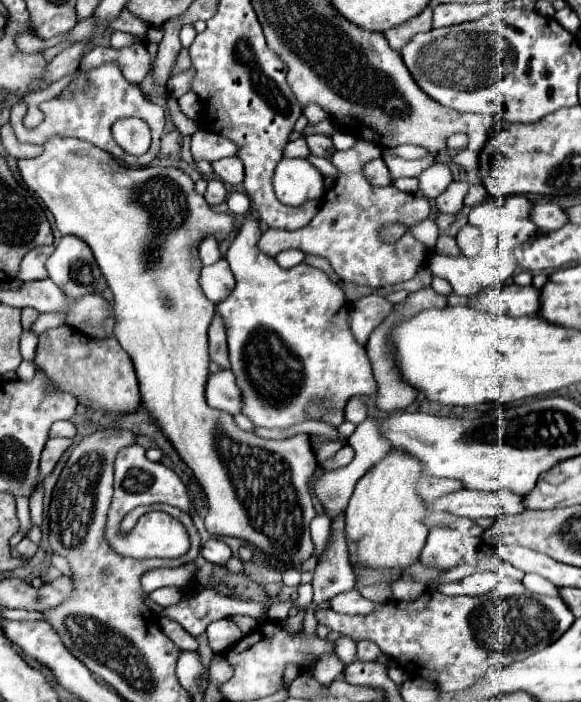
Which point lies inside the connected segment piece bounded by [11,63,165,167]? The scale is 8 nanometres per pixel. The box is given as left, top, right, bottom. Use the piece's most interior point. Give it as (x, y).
(94, 100)

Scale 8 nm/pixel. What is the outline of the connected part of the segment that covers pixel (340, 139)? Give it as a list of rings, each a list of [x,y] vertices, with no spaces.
[[[337,131],[331,139],[333,139],[335,149],[349,149],[349,147],[353,147],[357,143],[357,139],[353,135],[349,135],[347,131]]]

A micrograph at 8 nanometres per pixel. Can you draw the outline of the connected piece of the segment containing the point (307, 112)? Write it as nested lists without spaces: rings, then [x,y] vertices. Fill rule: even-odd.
[[[315,105],[305,107],[305,109],[303,109],[303,115],[309,119],[309,125],[317,125],[317,123],[321,123],[323,117],[325,117],[325,113],[321,111],[321,107],[315,107]]]

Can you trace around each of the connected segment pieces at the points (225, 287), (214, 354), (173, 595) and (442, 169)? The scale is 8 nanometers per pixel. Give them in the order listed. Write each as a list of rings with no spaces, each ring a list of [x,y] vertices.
[[[219,259],[217,263],[201,269],[199,285],[207,299],[211,299],[213,303],[221,303],[225,297],[229,297],[233,291],[233,283],[235,279],[225,259]]]
[[[215,313],[213,321],[209,325],[209,357],[221,369],[229,369],[227,343],[225,343],[225,327],[223,327],[223,319],[217,313]]]
[[[165,587],[165,589],[157,589],[153,591],[149,597],[161,605],[161,607],[167,607],[167,605],[175,605],[179,601],[179,587]]]
[[[437,161],[437,163],[433,163],[433,167],[425,169],[417,179],[419,179],[421,193],[429,199],[437,199],[451,185],[453,175],[445,163]]]

